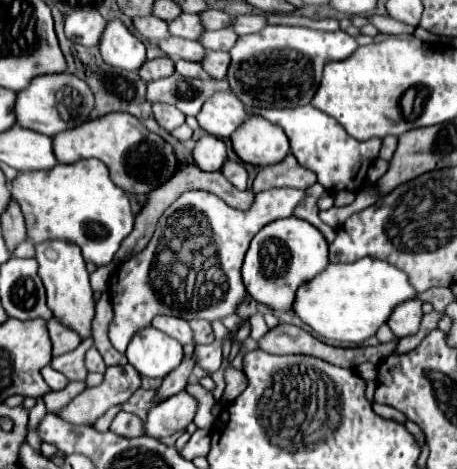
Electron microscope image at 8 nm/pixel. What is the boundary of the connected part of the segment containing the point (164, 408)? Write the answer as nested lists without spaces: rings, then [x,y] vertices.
[[[186,391],[176,393],[176,397],[164,399],[160,405],[152,407],[146,421],[146,435],[150,437],[168,437],[178,431],[184,431],[192,423],[198,409],[198,401]]]

